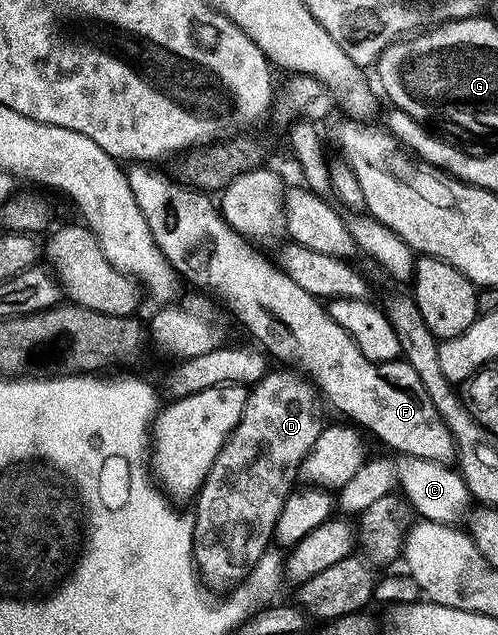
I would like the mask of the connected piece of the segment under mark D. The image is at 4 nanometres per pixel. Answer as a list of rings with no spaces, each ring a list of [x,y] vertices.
[[[277,369],[281,370],[268,371],[250,387],[241,420],[227,437],[217,460],[213,460],[213,468],[209,468],[209,476],[205,476],[203,487],[193,502],[195,568],[199,571],[203,585],[211,592],[230,592],[236,586],[244,585],[256,564],[268,553],[282,506],[293,493],[293,484],[295,478],[297,482],[300,477],[305,456],[311,451],[313,444],[317,444],[317,438],[325,425],[324,419],[319,419],[315,386],[294,369]]]

